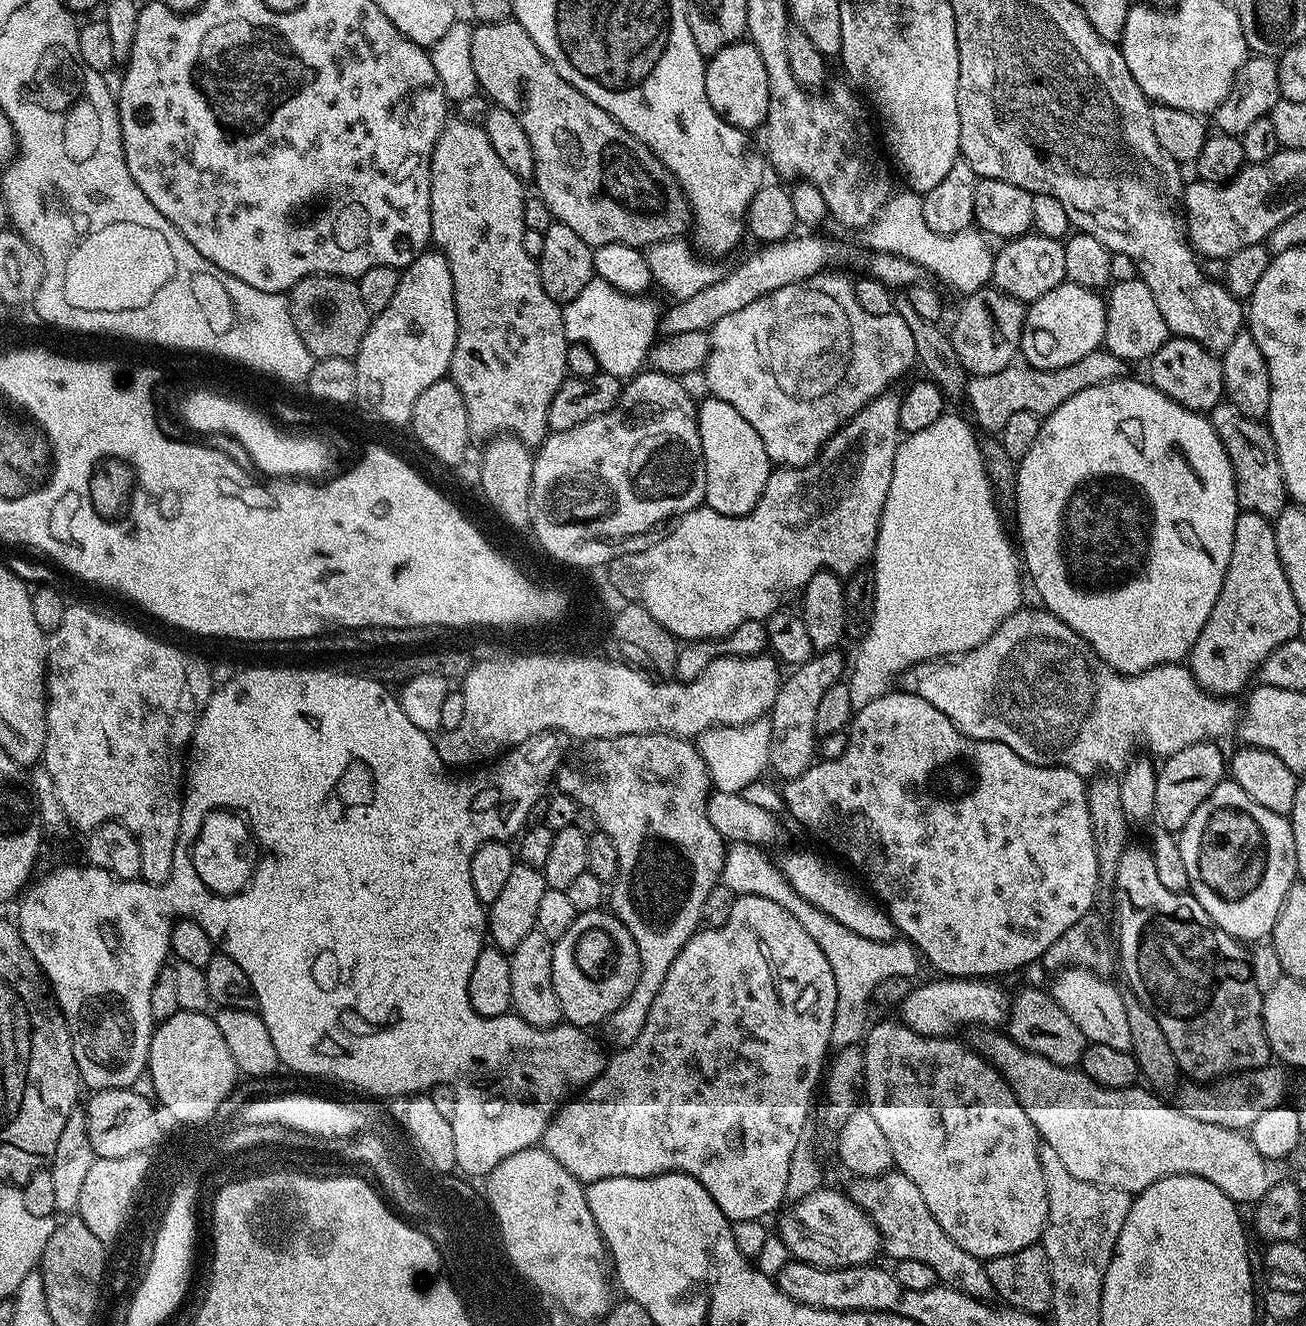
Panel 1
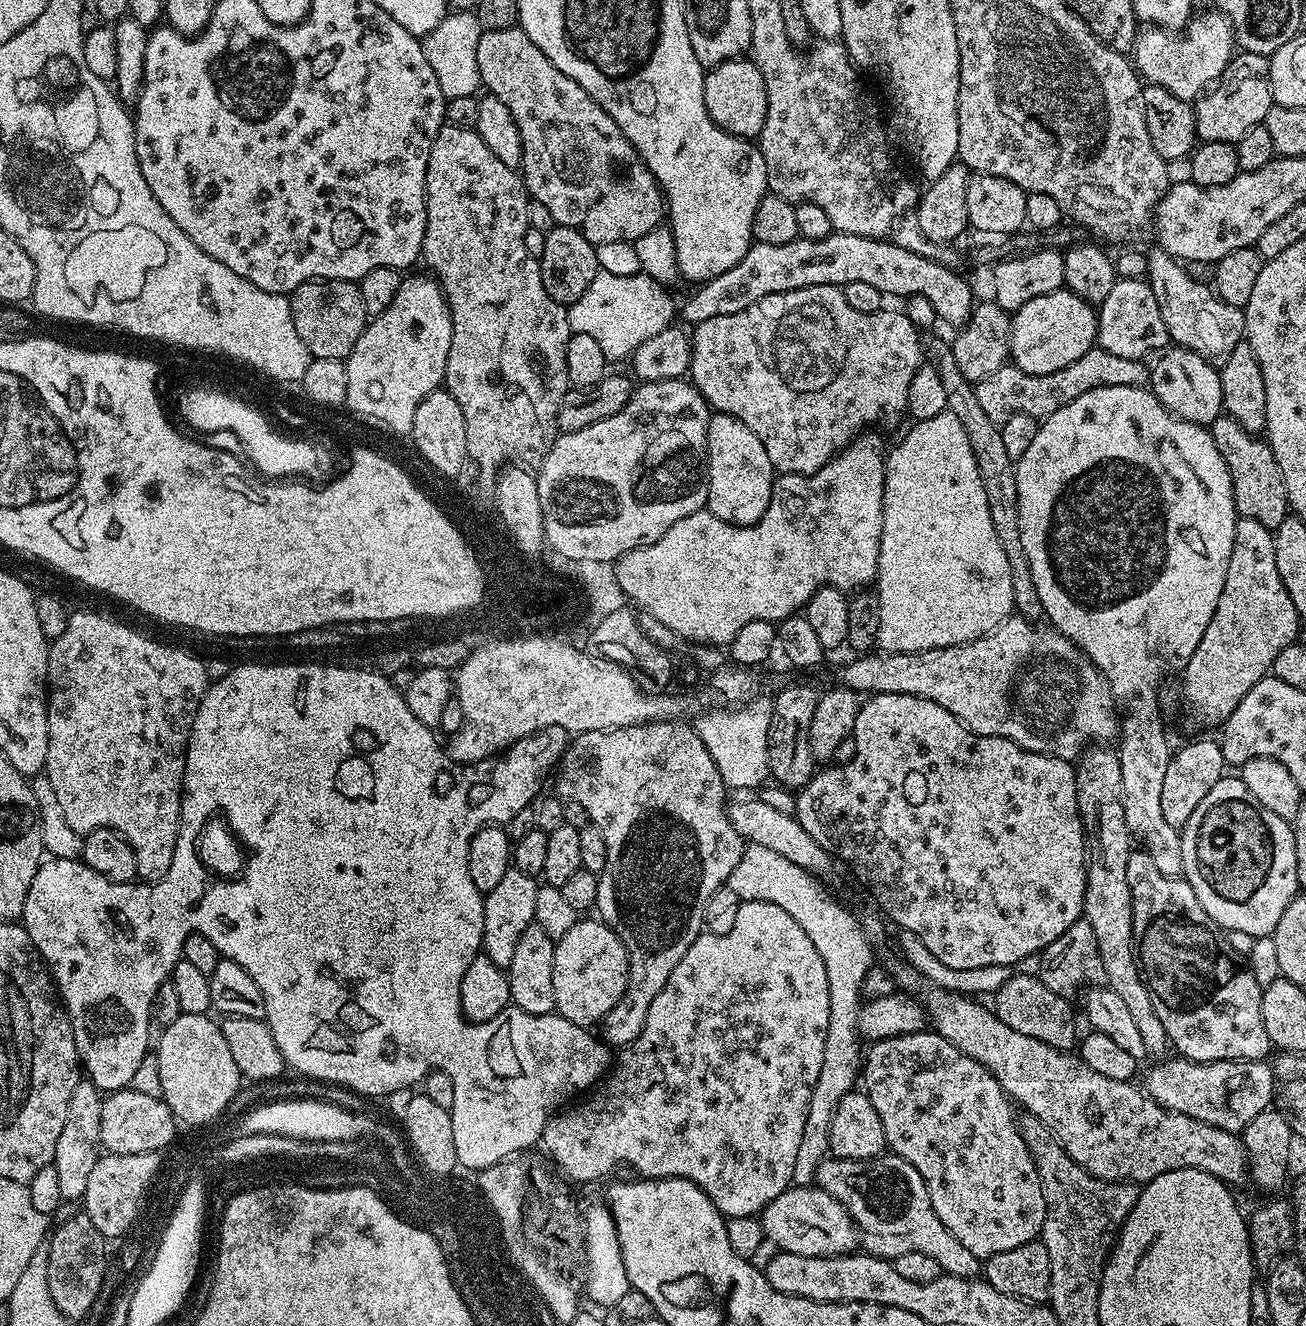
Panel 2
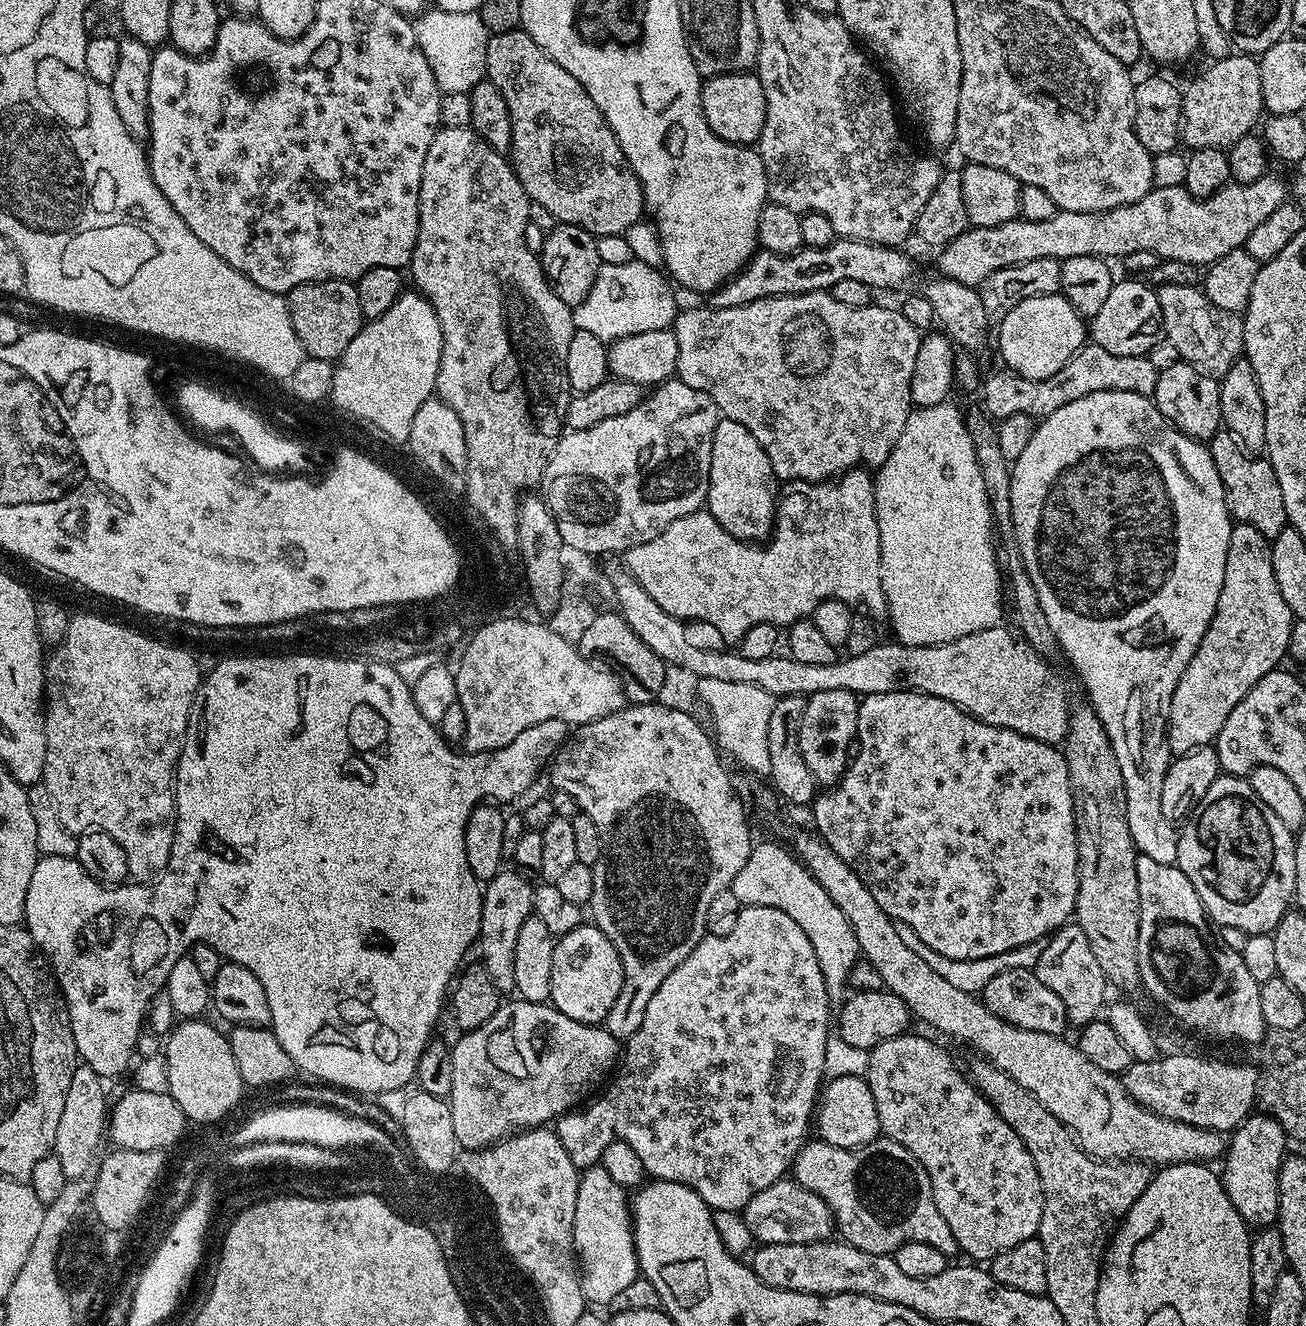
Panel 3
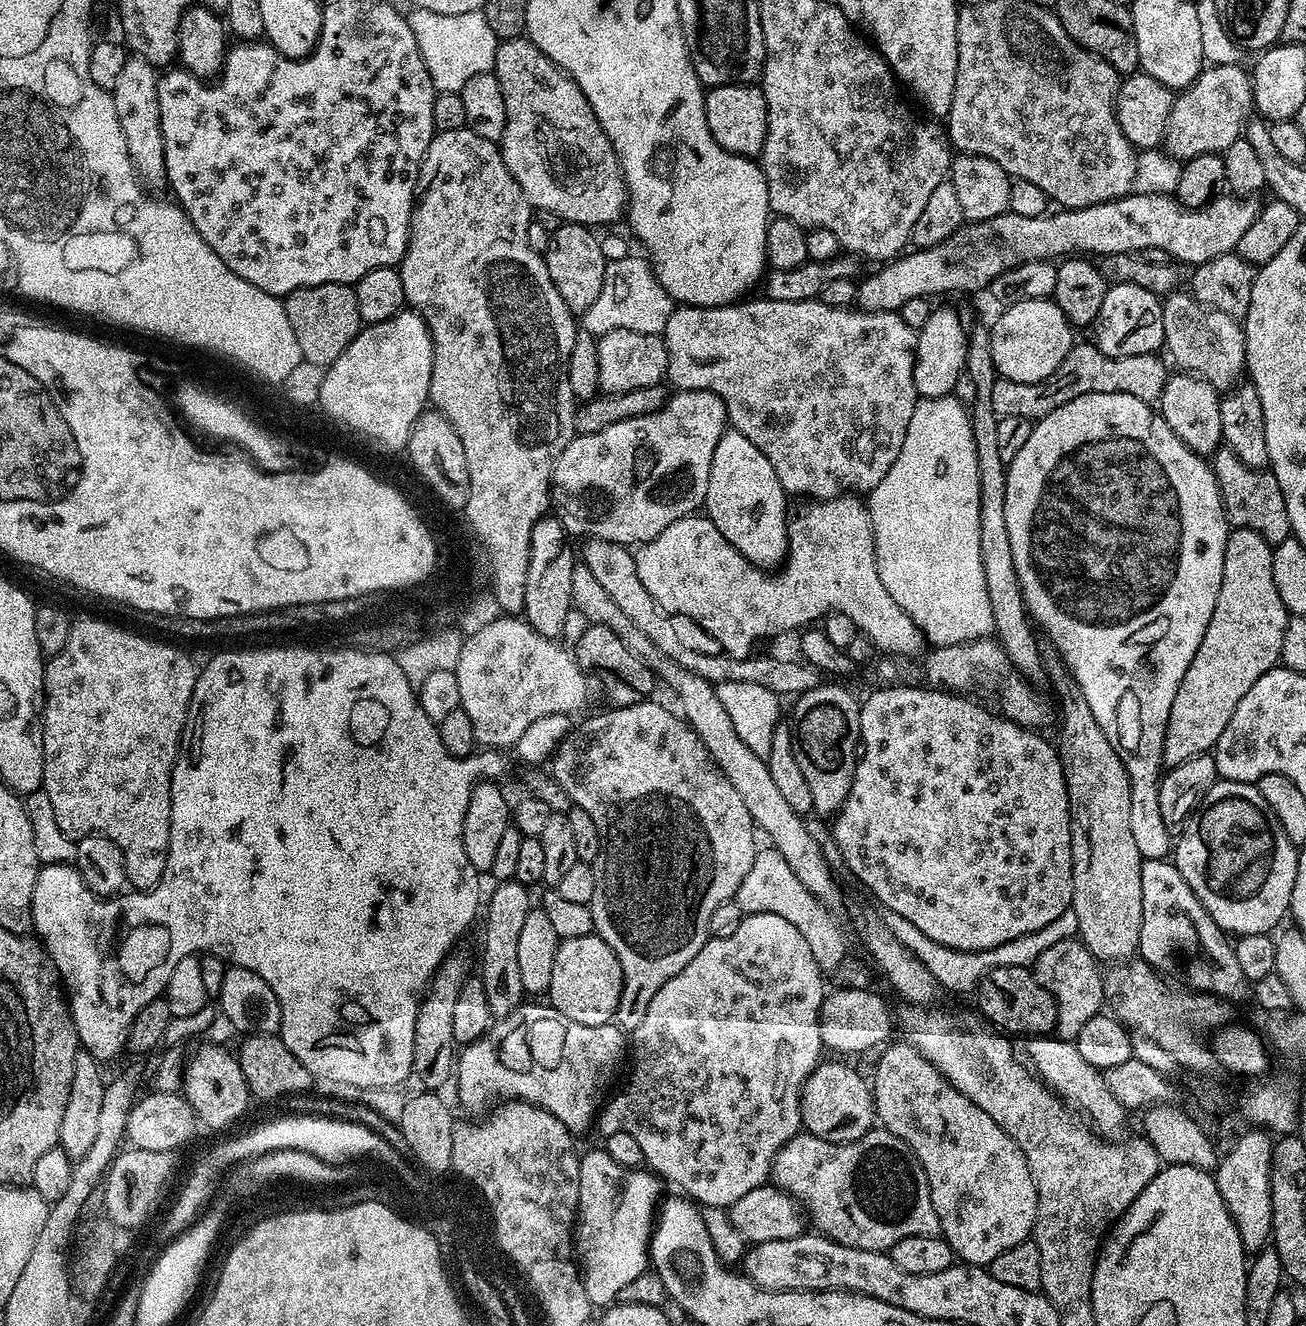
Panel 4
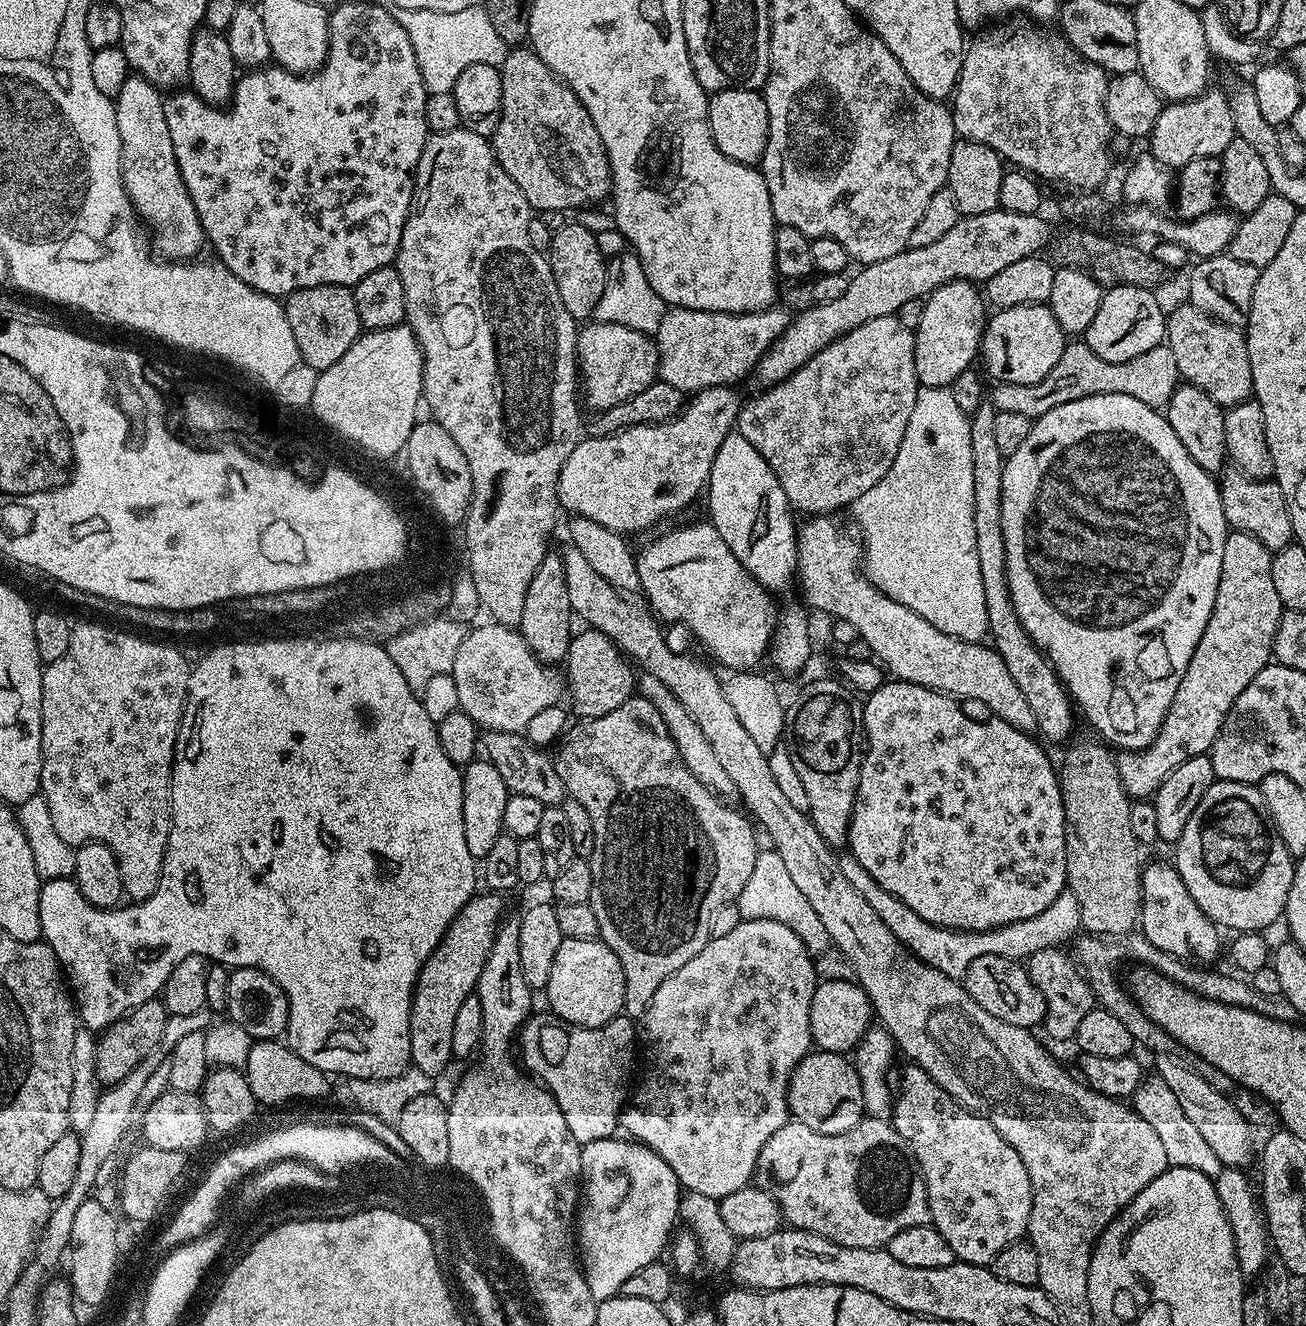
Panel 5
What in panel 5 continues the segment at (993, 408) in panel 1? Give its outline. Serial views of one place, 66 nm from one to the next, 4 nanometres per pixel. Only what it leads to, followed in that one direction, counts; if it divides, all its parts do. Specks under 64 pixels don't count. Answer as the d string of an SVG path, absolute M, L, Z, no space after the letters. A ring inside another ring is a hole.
M1076 338L1065 343L1062 358L1058 358L1054 370L1050 370L1042 382L996 382L991 385L990 399L997 412L1026 414L1035 422L1042 414L1054 410L1054 406L1062 406L1078 398L1090 398L1094 394L1130 394L1130 398L1138 398L1138 402L1146 402L1146 406L1164 410L1180 383L1178 362L1174 362L1174 354L1167 343L1154 346L1154 350L1146 350L1146 354L1138 354L1138 358L1130 358L1130 362L1106 362L1106 358L1098 358L1083 339Z

